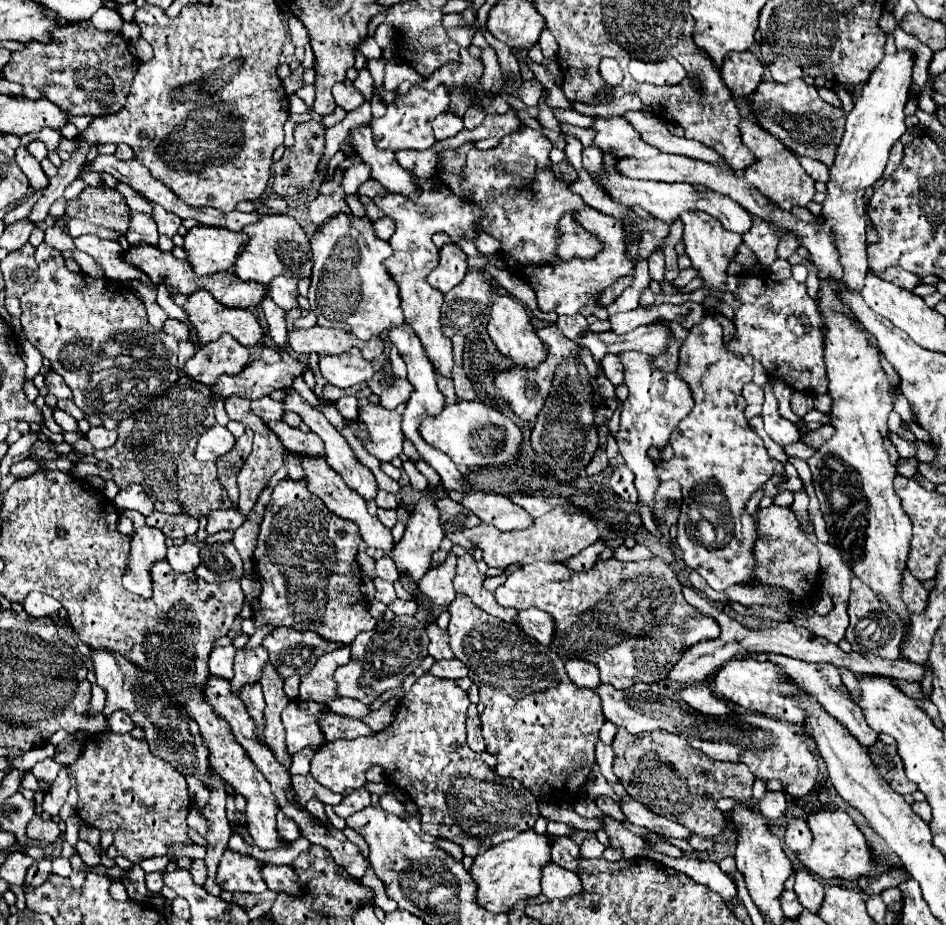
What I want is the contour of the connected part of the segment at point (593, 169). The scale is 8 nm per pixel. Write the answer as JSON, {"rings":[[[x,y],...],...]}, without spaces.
{"rings":[[[590,146],[586,150],[582,150],[582,164],[584,164],[584,170],[590,174],[590,176],[602,176],[604,174],[604,164],[602,164],[602,150],[596,148],[596,146]]]}

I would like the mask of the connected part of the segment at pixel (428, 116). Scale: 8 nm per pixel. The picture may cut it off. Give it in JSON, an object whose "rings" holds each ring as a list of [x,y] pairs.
{"rings":[[[442,84],[436,90],[424,90],[420,86],[412,86],[406,94],[396,94],[394,102],[388,104],[388,110],[382,118],[372,120],[372,132],[374,132],[374,144],[380,150],[398,152],[402,148],[414,148],[414,150],[426,150],[436,144],[434,132],[432,132],[432,120],[448,112],[450,106],[450,90]]]}

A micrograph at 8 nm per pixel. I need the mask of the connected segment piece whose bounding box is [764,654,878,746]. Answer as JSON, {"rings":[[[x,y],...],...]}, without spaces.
{"rings":[[[764,654],[764,658],[770,658],[774,664],[780,664],[782,668],[786,668],[786,672],[792,676],[792,680],[802,682],[804,692],[812,694],[824,706],[824,710],[830,712],[830,716],[834,716],[838,722],[842,722],[862,746],[872,746],[878,740],[878,734],[868,726],[868,722],[862,714],[862,708],[850,698],[848,690],[844,688],[842,680],[840,680],[838,670],[832,664],[814,664],[814,662],[804,662],[798,658],[786,658],[782,654]]]}

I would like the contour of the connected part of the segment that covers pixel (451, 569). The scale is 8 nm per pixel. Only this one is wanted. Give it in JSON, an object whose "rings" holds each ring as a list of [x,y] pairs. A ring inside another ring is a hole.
{"rings":[[[448,554],[444,564],[430,568],[420,580],[420,590],[438,606],[448,606],[456,598],[456,590],[452,584],[456,574],[456,562],[458,556]]]}

